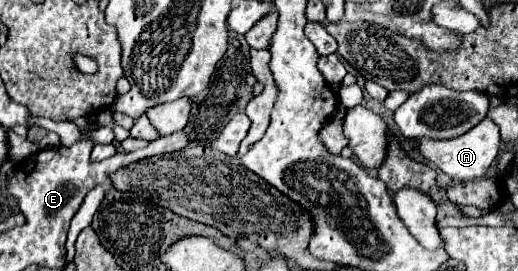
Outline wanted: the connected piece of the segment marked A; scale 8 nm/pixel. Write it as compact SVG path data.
M483 119L477 127L473 127L469 133L455 137L453 141L425 141L419 139L419 151L423 157L431 163L435 163L443 173L447 173L453 181L471 181L471 179L481 179L491 163L495 161L499 153L501 141L499 141L499 129L491 119Z

